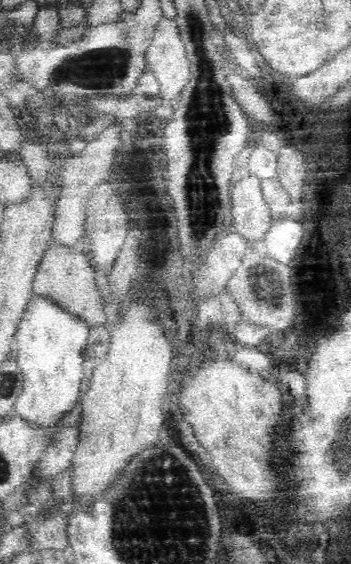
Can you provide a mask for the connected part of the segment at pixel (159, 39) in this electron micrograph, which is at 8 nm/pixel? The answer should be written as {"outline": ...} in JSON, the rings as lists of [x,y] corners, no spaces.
{"outline":[[[162,17],[146,55],[146,68],[153,71],[161,86],[159,96],[166,104],[173,100],[177,102],[183,88],[190,82],[191,63],[174,18]]]}

